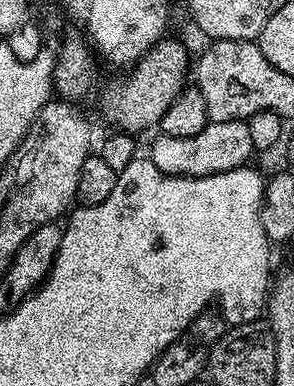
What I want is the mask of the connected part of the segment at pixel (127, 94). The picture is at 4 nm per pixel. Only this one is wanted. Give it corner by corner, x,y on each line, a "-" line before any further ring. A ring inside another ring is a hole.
160,41
139,62
133,63
130,72
123,82
116,83
107,92
106,118
114,125
111,127
138,136
141,130
161,123
164,112
168,112
176,96
187,85
186,50
178,42

